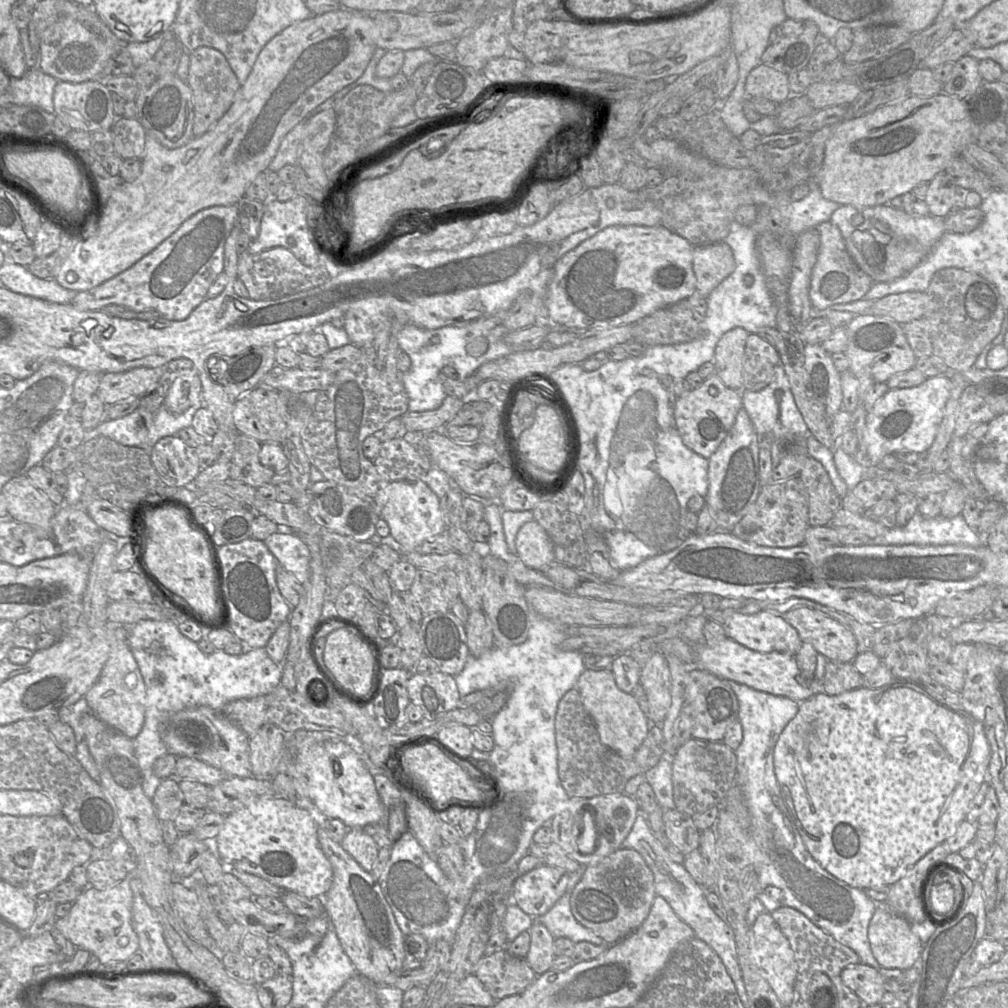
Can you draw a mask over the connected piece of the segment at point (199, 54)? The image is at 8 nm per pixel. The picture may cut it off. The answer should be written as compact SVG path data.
M201 47L191 52L187 84L192 90L194 106L194 137L201 137L210 131L230 109L234 97L241 87L236 74L226 57L218 50Z

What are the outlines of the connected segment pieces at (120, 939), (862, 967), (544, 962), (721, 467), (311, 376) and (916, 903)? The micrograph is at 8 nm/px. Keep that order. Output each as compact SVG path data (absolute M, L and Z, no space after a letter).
M131 873L120 883L105 890L86 887L83 893L73 902L71 911L62 918L57 918L54 931L59 932L77 948L85 949L94 955L101 964L113 961L125 961L138 952L138 937L132 925L133 897L129 881Z
M864 963L844 968L841 972L841 979L859 996L864 1005L878 1004L887 994L879 971Z
M533 922L529 929L531 942L529 951L525 957L536 975L541 975L552 969L555 959L555 938L542 923Z
M744 408L723 442L708 459L708 491L706 506L719 526L719 531L730 532L751 510L761 491L759 473L759 436Z
M275 365L258 385L301 394L312 390L326 391L334 383L335 378L335 372L321 368L284 368Z
M940 843L922 856L899 880L881 886L883 891L887 891L883 904L909 922L932 922L928 906L923 903L923 884L927 884L927 875L932 867L949 853L945 844Z

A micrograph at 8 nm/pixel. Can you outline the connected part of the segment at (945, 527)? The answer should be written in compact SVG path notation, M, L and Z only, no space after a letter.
M916 513L905 526L895 526L878 537L873 538L871 545L947 545L960 544L980 546L986 540L976 534L966 523L963 516L945 518L941 515L925 518Z

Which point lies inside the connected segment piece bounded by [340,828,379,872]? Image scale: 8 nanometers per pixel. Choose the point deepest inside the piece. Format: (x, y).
(360, 846)

